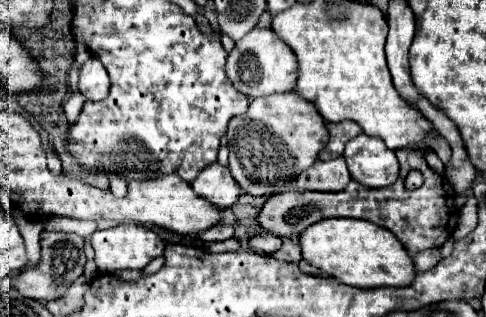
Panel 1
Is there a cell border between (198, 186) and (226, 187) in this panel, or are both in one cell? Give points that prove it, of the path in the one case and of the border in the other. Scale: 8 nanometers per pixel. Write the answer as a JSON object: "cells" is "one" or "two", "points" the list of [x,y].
{"cells":"one","points":[[212,186]]}

